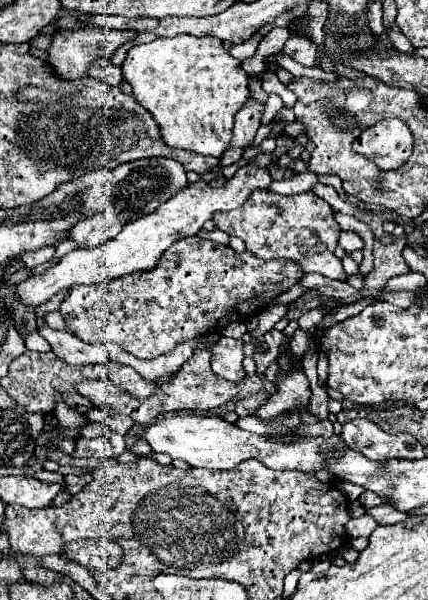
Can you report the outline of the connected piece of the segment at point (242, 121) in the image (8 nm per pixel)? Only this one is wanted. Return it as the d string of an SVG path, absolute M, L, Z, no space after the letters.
M249 99L245 107L235 117L235 129L233 129L233 141L231 145L237 147L249 147L255 139L255 133L259 129L259 119L263 113L263 103Z

